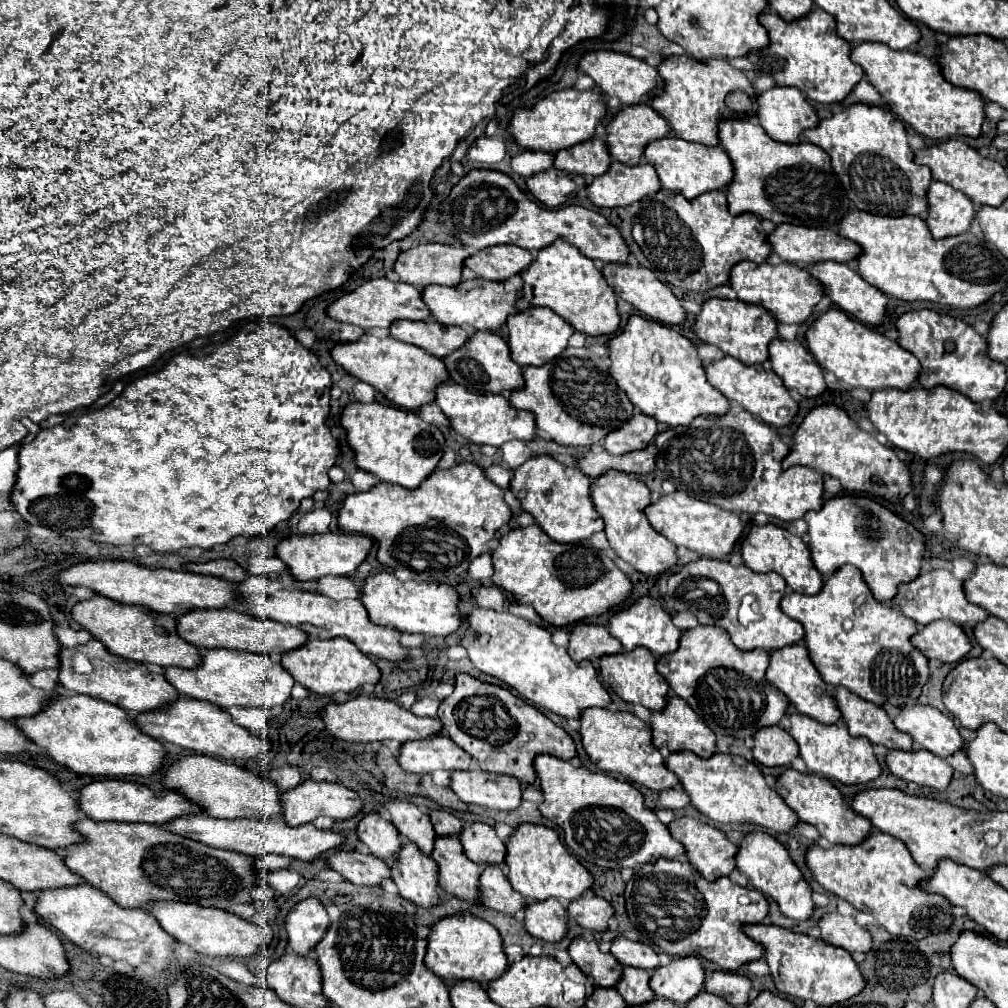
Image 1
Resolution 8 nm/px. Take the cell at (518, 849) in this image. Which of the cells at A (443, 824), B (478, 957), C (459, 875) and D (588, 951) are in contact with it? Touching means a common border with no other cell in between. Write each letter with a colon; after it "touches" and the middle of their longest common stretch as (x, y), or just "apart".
A: apart
B: apart
C: apart
D: apart

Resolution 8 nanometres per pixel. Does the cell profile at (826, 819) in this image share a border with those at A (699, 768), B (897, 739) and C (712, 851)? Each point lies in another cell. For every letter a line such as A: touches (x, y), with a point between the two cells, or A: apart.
A: touches (786, 804)
B: apart
C: apart

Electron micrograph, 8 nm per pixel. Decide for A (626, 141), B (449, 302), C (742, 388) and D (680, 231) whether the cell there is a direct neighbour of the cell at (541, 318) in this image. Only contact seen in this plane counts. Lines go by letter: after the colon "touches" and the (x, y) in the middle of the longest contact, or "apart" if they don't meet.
A: apart
B: touches (510, 314)
C: apart
D: apart

